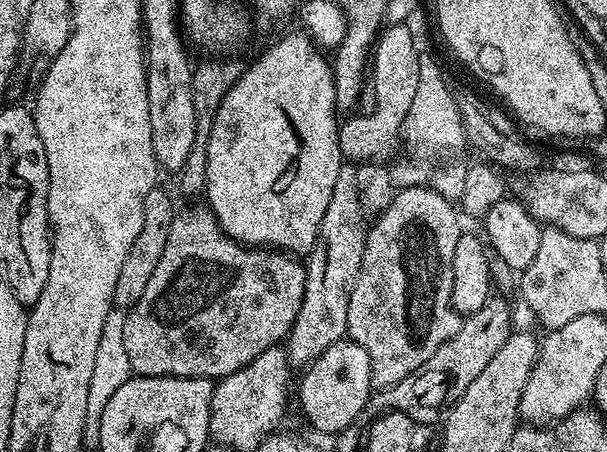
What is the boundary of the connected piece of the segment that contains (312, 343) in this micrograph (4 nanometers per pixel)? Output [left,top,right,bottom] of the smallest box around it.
[285,164,368,368]

